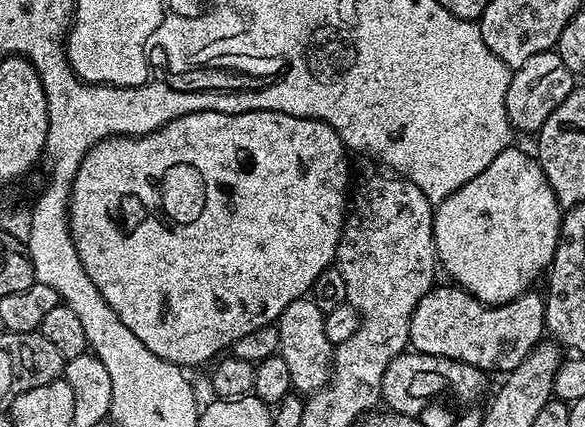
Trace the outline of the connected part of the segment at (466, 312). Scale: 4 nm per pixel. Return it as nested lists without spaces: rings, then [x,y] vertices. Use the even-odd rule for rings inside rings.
[[[453,283],[445,284],[435,284],[433,289],[422,296],[420,303],[416,303],[416,311],[412,311],[409,348],[413,352],[456,359],[483,371],[495,369],[500,373],[499,375],[506,375],[543,340],[546,327],[546,303],[541,292],[527,291],[503,305],[485,305],[483,301],[473,297],[468,290],[459,289]]]

